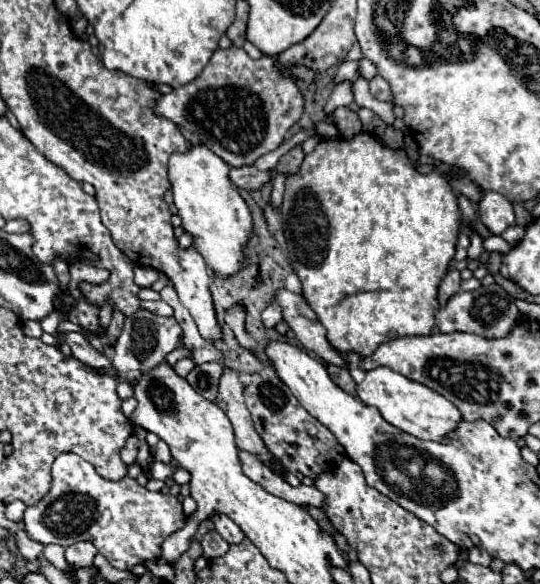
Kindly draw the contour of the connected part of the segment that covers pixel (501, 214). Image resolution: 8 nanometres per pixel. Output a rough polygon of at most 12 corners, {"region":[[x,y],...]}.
{"region":[[488,191],[478,203],[486,229],[500,235],[514,223],[512,203]]}

